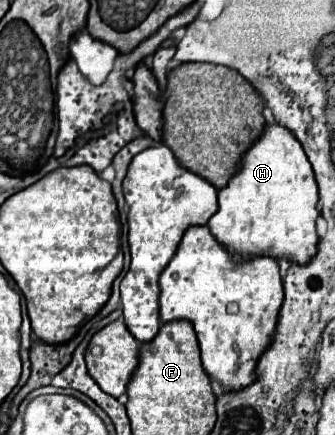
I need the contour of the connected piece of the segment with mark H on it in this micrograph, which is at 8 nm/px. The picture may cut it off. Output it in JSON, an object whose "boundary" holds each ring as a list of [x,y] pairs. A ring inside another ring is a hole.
{"boundary":[[[269,121],[263,135],[245,153],[239,173],[231,177],[225,189],[219,191],[219,209],[209,219],[207,227],[211,235],[221,245],[225,245],[229,253],[233,253],[237,261],[245,261],[253,257],[273,257],[277,261],[287,259],[289,263],[295,261],[297,265],[307,265],[317,255],[317,243],[319,243],[319,235],[315,231],[315,221],[319,217],[317,201],[319,201],[319,193],[317,193],[315,175],[309,159],[303,153],[301,143],[293,135],[289,135],[285,127]]]}

